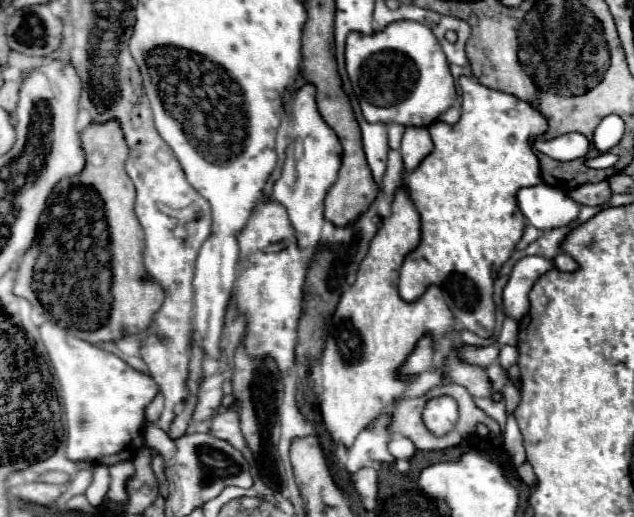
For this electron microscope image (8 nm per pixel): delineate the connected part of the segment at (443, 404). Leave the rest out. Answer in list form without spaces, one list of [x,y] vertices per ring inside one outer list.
[[[442,396],[442,398],[434,398],[426,404],[424,424],[432,434],[444,436],[446,432],[450,432],[454,428],[456,420],[458,420],[458,410],[456,410],[456,402],[452,398]]]

